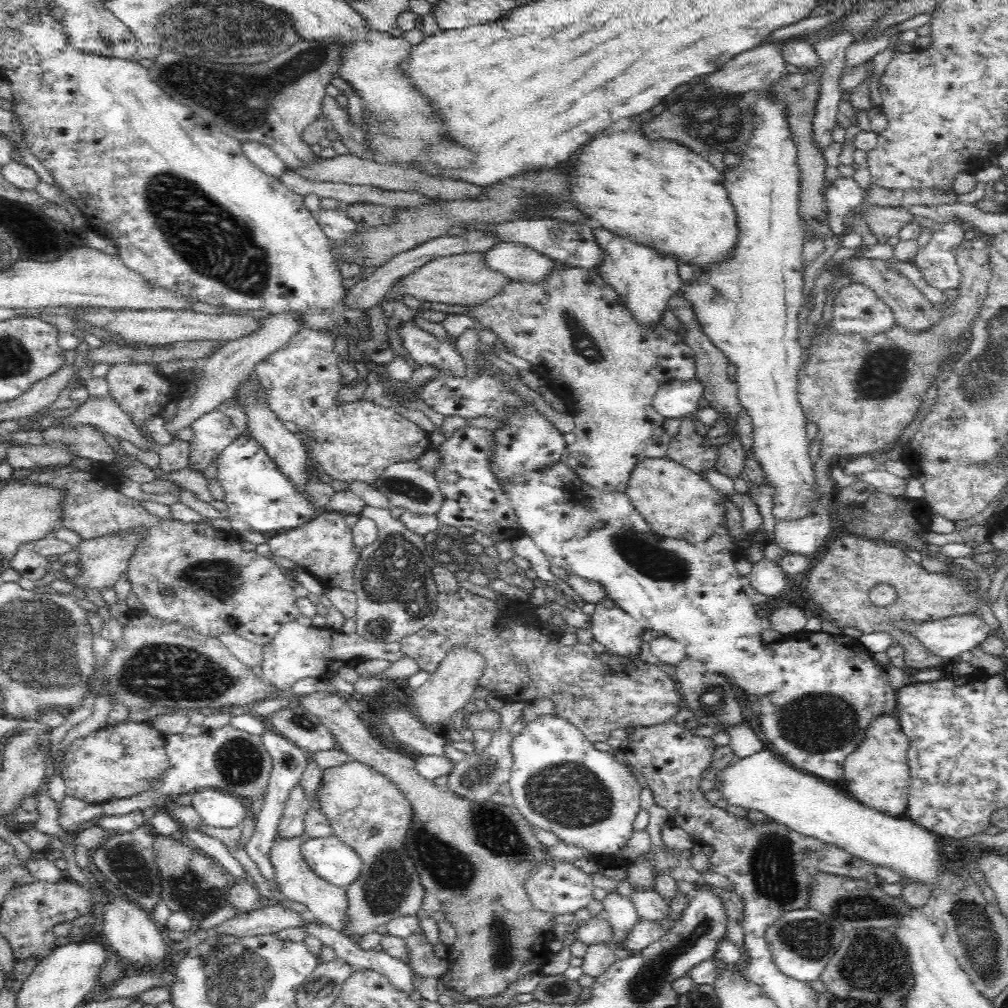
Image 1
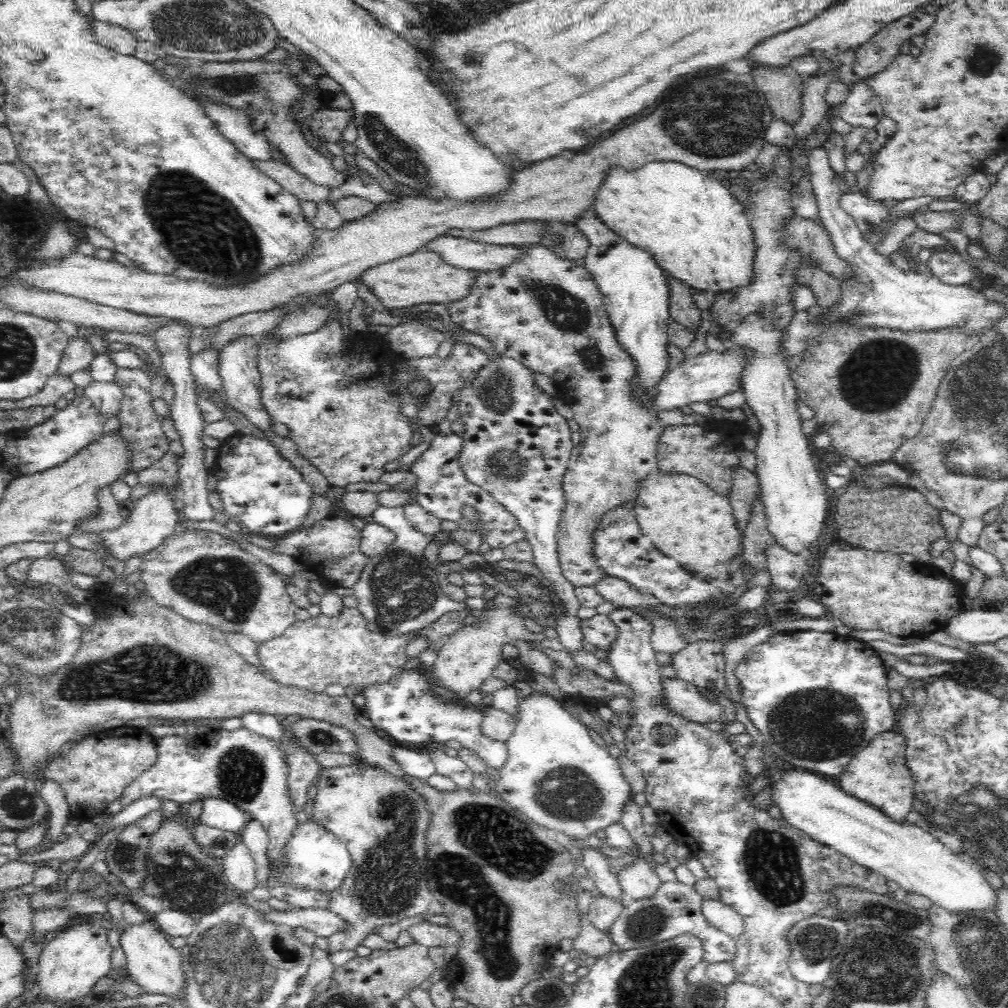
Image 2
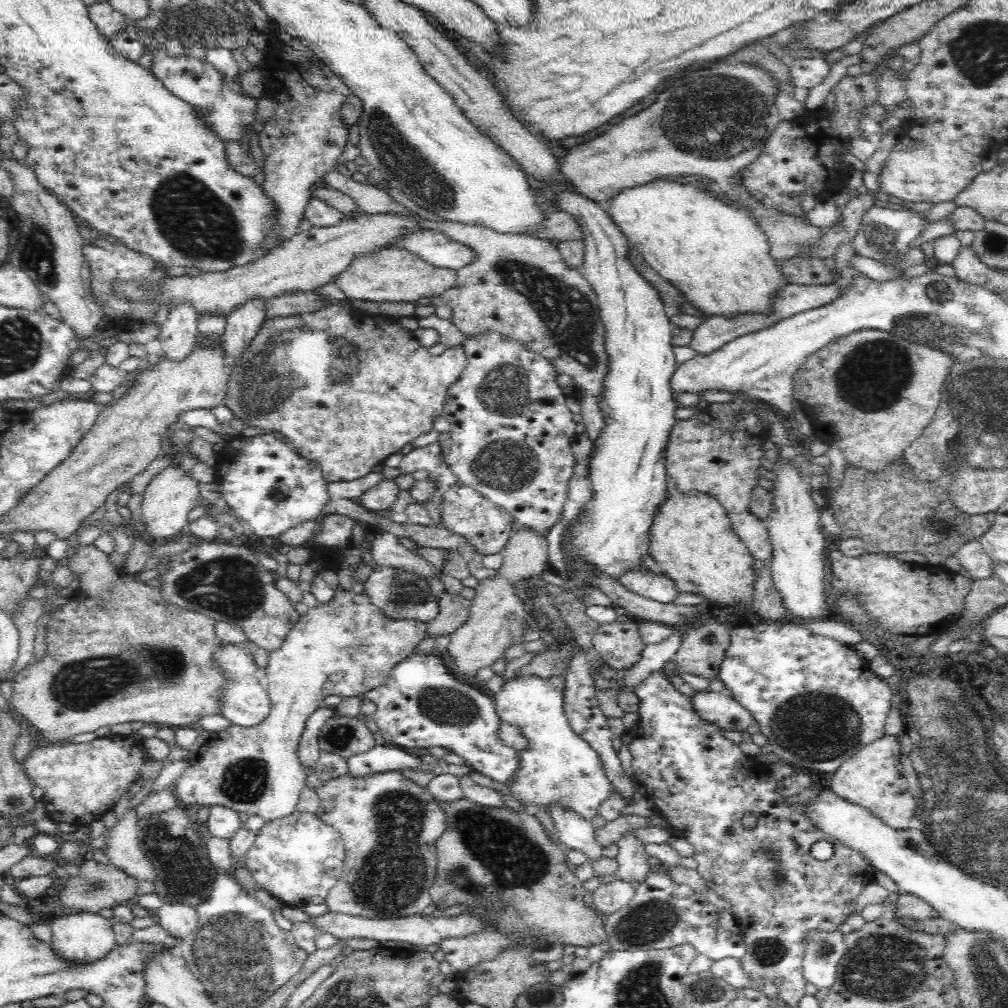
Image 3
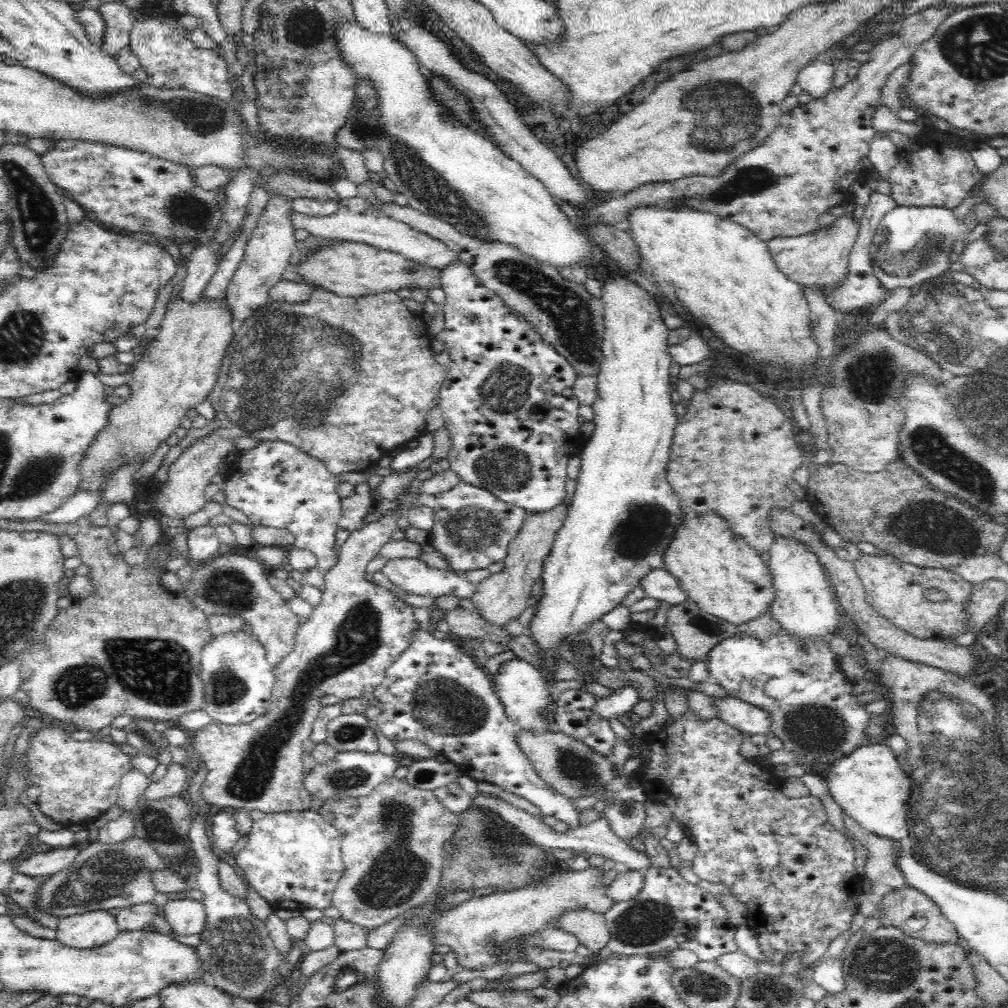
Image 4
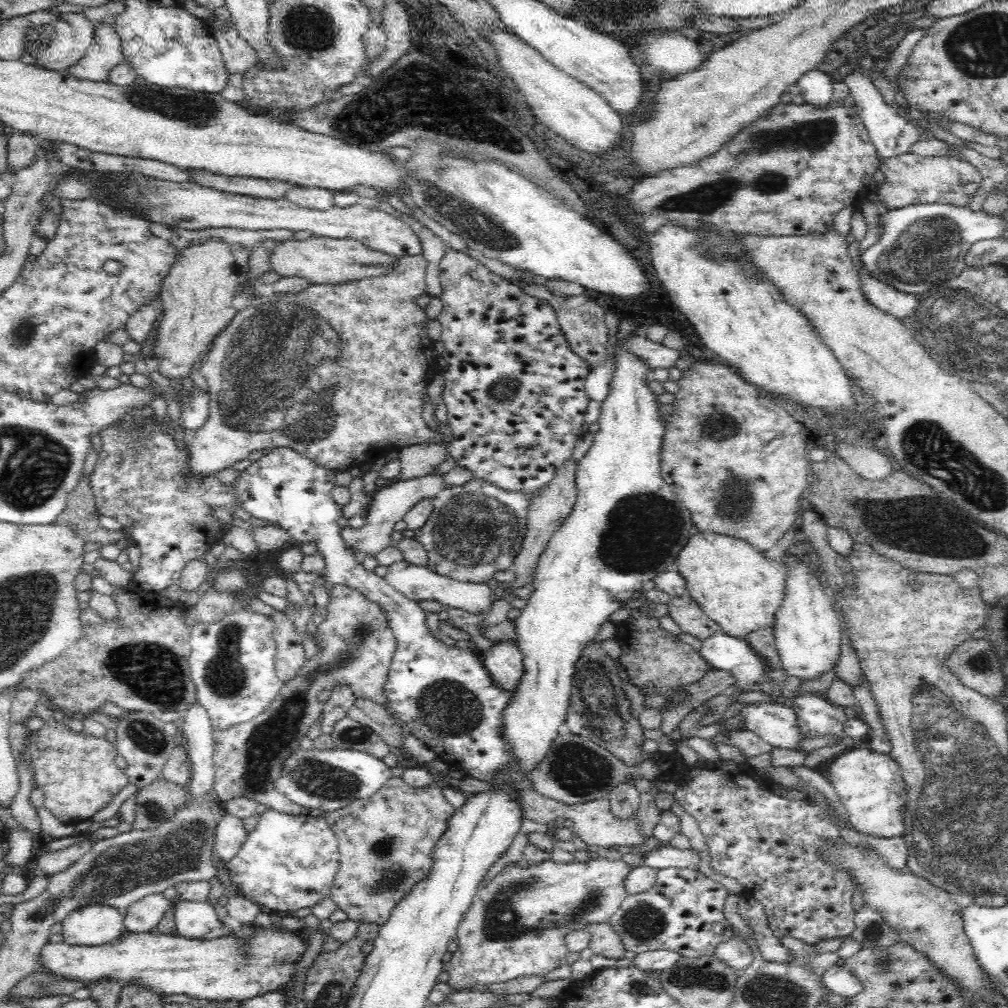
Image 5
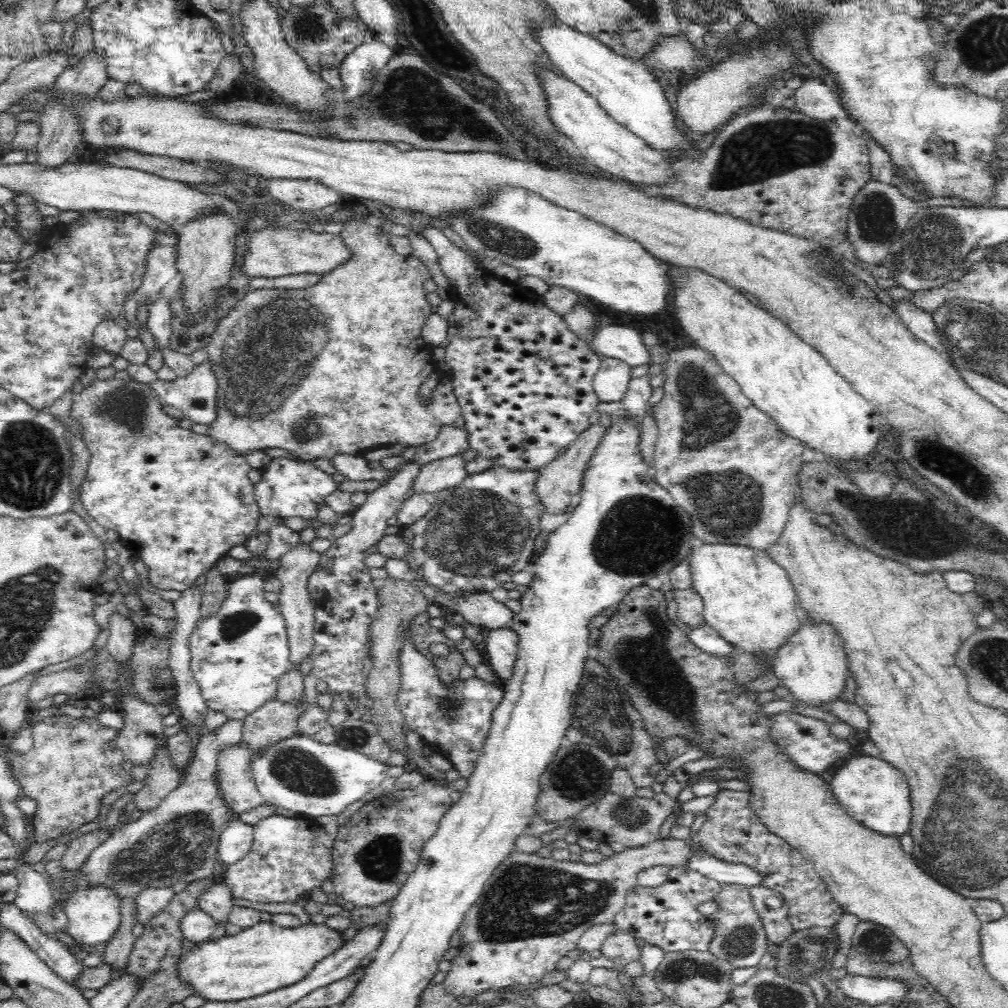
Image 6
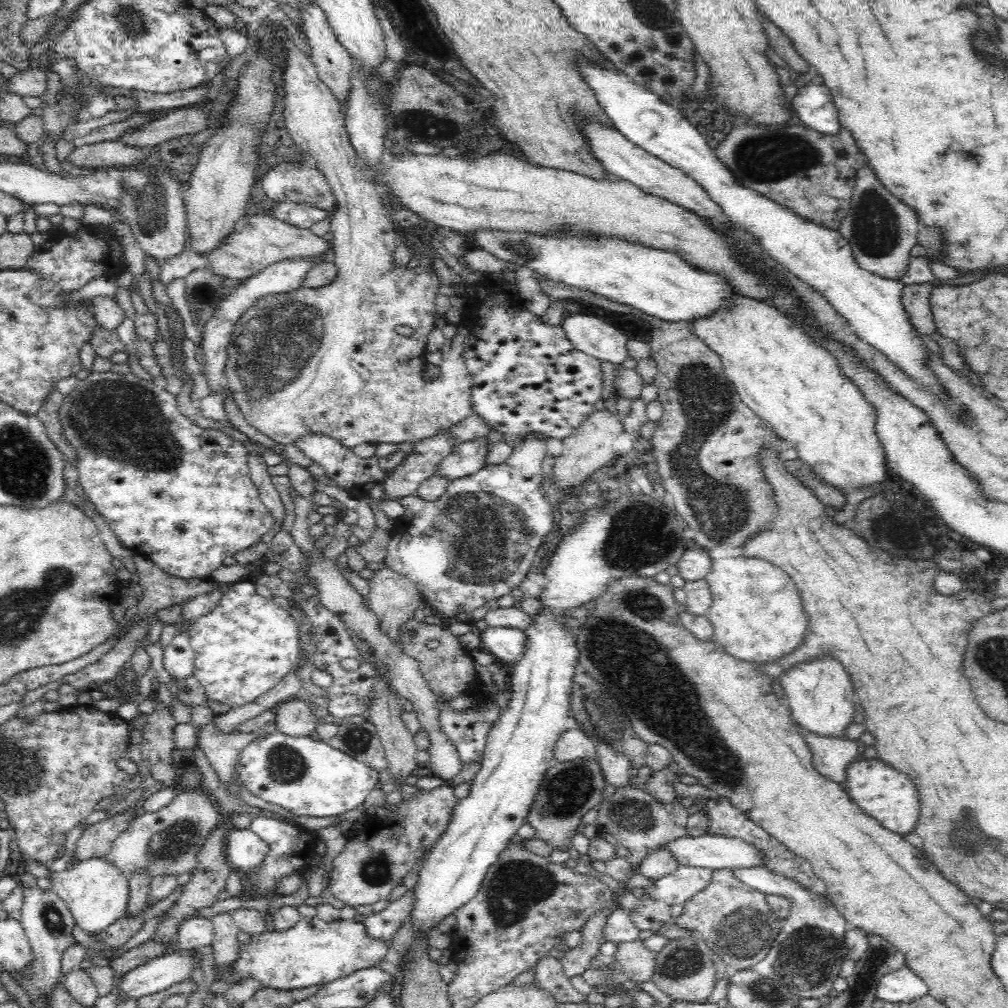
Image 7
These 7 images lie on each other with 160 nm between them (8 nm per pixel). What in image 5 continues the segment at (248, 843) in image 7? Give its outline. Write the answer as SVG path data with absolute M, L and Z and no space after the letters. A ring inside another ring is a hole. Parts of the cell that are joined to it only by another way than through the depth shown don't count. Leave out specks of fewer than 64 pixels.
M224 813L216 825L213 844L215 857L225 863L232 860L246 840L247 833L242 820L233 814Z

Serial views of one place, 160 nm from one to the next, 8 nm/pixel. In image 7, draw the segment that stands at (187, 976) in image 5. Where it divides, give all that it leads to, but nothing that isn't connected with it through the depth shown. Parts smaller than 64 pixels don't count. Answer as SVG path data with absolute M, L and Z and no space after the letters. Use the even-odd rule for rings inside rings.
M304 918L294 924L288 930L272 930L272 932L262 932L250 936L250 942L242 937L238 957L236 957L227 967L222 965L213 966L214 989L221 987L231 987L232 984L241 983L244 980L255 980L260 988L273 988L273 990L291 991L308 987L317 987L325 982L349 975L361 968L376 966L380 960L384 960L391 955L390 945L378 941L370 941L364 935L364 924L355 920L338 920L334 923L326 923L317 918Z

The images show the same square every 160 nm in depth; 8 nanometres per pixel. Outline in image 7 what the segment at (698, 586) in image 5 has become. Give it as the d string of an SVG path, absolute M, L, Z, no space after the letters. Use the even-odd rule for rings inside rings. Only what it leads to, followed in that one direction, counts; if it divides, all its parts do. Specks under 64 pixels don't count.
M744 554L710 559L703 581L707 584L711 605L704 615L714 627L713 639L718 640L728 654L760 664L778 660L804 642L806 613L800 593L784 569Z

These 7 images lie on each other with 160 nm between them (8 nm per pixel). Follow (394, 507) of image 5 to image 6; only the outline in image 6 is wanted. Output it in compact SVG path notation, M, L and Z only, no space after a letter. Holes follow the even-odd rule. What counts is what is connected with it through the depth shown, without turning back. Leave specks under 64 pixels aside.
M462 455L432 462L413 476L408 487L408 497L414 494L435 494L460 484L466 475L467 461Z

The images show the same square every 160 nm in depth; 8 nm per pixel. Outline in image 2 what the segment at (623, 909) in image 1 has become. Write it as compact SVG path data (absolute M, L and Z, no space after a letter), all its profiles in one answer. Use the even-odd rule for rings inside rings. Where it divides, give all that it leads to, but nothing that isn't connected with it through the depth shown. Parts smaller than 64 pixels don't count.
M591 847L582 849L581 853L581 864L588 870L588 877L594 881L596 896L616 901L624 908L628 907L630 900L623 895L617 875L609 869L610 858Z

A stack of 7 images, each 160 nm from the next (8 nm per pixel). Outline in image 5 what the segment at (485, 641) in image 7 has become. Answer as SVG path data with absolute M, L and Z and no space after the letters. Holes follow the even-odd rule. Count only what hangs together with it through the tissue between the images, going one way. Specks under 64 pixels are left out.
M498 642L492 645L484 653L482 664L498 688L511 697L518 694L516 688L520 686L525 669L522 653L513 642Z

